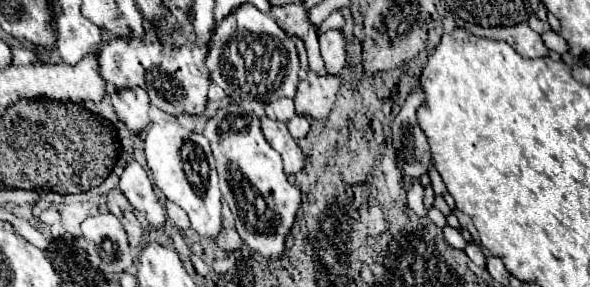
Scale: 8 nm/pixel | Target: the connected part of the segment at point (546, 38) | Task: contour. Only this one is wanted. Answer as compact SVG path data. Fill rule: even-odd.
M544 31L544 33L542 33L542 41L546 43L546 47L548 47L548 49L556 51L558 55L562 55L562 53L566 53L566 51L568 51L566 41L562 41L562 37L558 37L554 31Z

